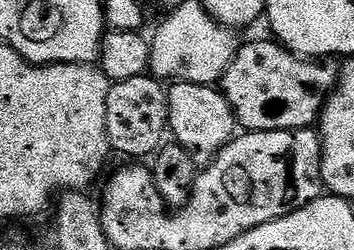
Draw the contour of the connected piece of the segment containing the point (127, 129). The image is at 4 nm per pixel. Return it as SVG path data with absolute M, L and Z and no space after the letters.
M152 74L139 78L127 78L127 82L119 82L110 87L107 94L107 138L110 149L121 156L152 157L162 147L169 127L169 94L166 85Z

